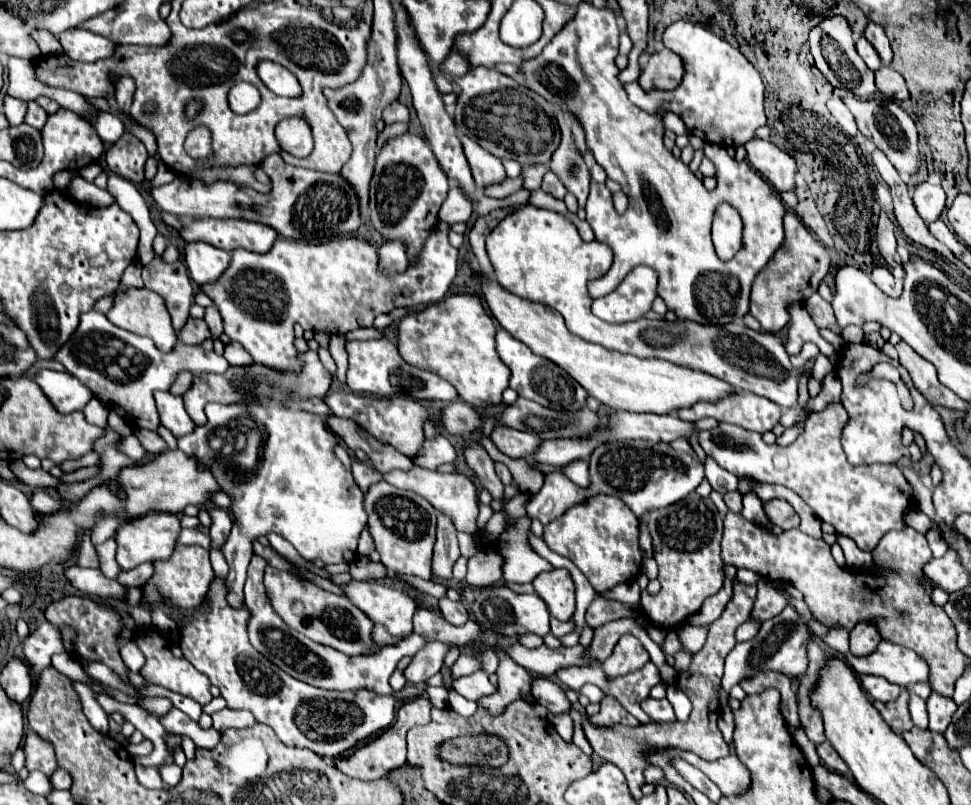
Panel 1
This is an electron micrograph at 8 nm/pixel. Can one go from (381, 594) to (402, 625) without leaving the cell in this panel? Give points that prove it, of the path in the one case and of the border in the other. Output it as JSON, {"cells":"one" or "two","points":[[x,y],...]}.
{"cells":"one","points":[[393,609]]}

